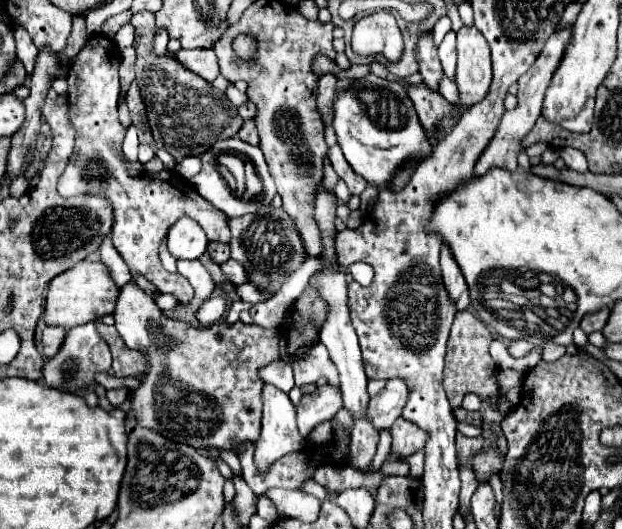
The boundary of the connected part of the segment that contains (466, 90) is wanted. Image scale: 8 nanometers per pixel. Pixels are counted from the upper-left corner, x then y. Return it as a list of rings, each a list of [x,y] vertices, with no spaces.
[[[474,25],[462,27],[458,31],[458,67],[456,67],[456,85],[460,99],[458,103],[452,105],[454,113],[450,115],[450,121],[442,121],[442,137],[454,125],[458,125],[458,117],[462,117],[462,113],[470,109],[470,105],[476,105],[478,101],[482,101],[482,97],[486,97],[490,89],[490,81],[492,81],[492,63],[490,63],[490,47],[486,45],[486,39],[482,37],[482,33],[478,33],[478,29],[474,29]]]

